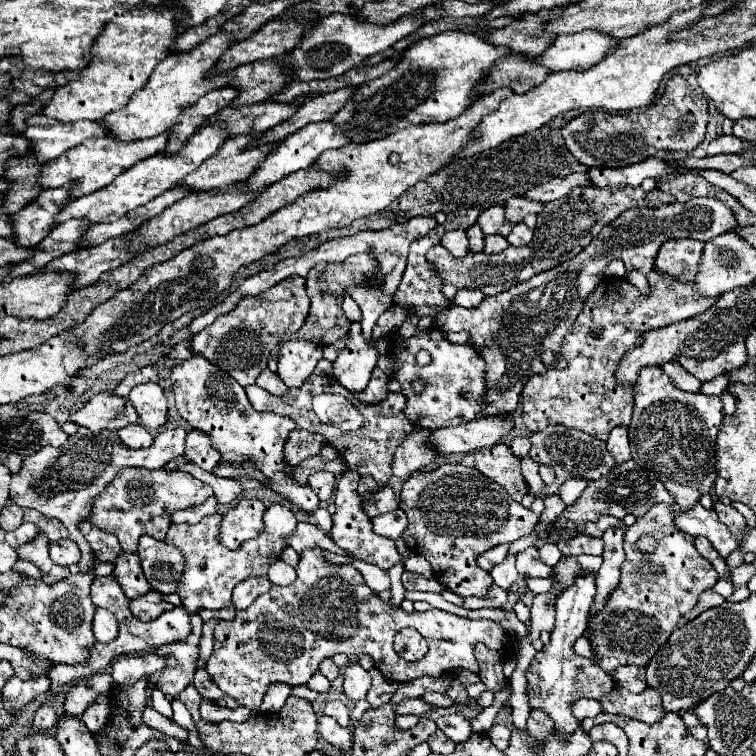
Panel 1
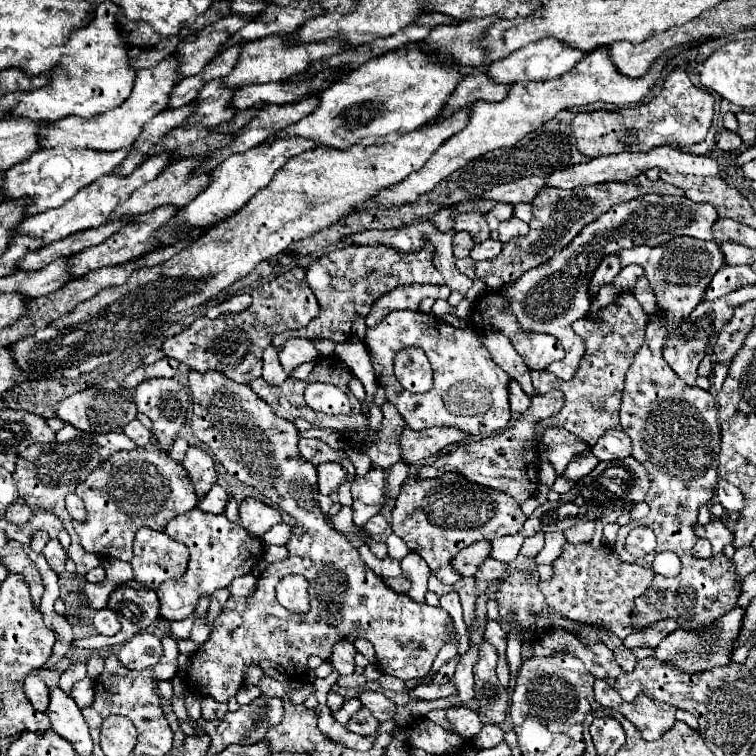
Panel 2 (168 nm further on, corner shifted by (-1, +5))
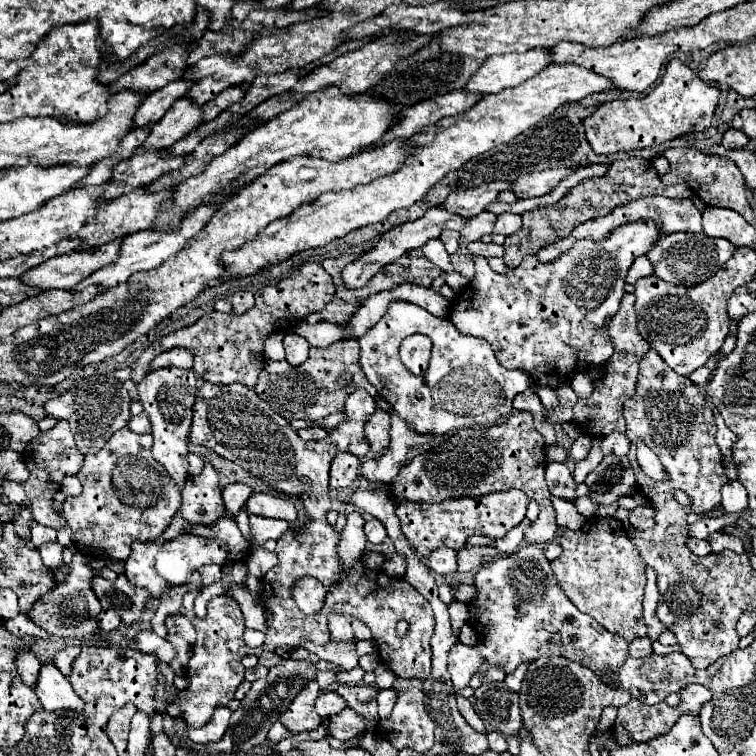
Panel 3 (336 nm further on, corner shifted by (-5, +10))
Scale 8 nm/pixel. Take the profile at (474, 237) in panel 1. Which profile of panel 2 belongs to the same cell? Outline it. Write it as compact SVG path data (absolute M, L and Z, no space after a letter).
M456 233L456 235L454 235L452 249L454 249L454 255L456 255L458 259L468 257L468 253L470 253L472 247L474 247L474 241L472 241L472 237L470 237L468 233Z

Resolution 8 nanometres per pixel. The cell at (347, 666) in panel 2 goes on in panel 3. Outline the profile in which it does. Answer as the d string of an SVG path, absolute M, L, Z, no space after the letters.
M330 614L328 616L330 624L330 640L332 642L354 642L354 632L350 626L350 620L340 614Z

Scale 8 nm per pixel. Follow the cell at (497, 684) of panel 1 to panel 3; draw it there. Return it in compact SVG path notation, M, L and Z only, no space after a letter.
M484 680L474 696L478 698L476 712L484 720L486 732L496 730L504 736L512 736L522 728L518 694L510 692L504 682Z

